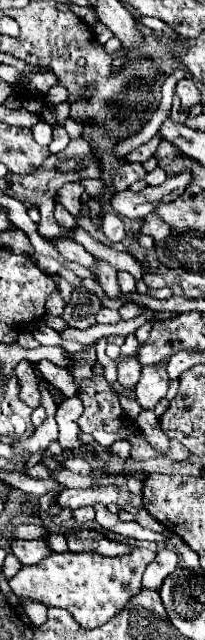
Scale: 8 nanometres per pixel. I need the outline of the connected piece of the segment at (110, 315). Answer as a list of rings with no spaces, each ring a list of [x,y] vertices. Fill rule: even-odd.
[[[101,308],[97,314],[97,322],[101,324],[117,324],[121,322],[121,316],[117,310],[109,310],[109,308]]]

